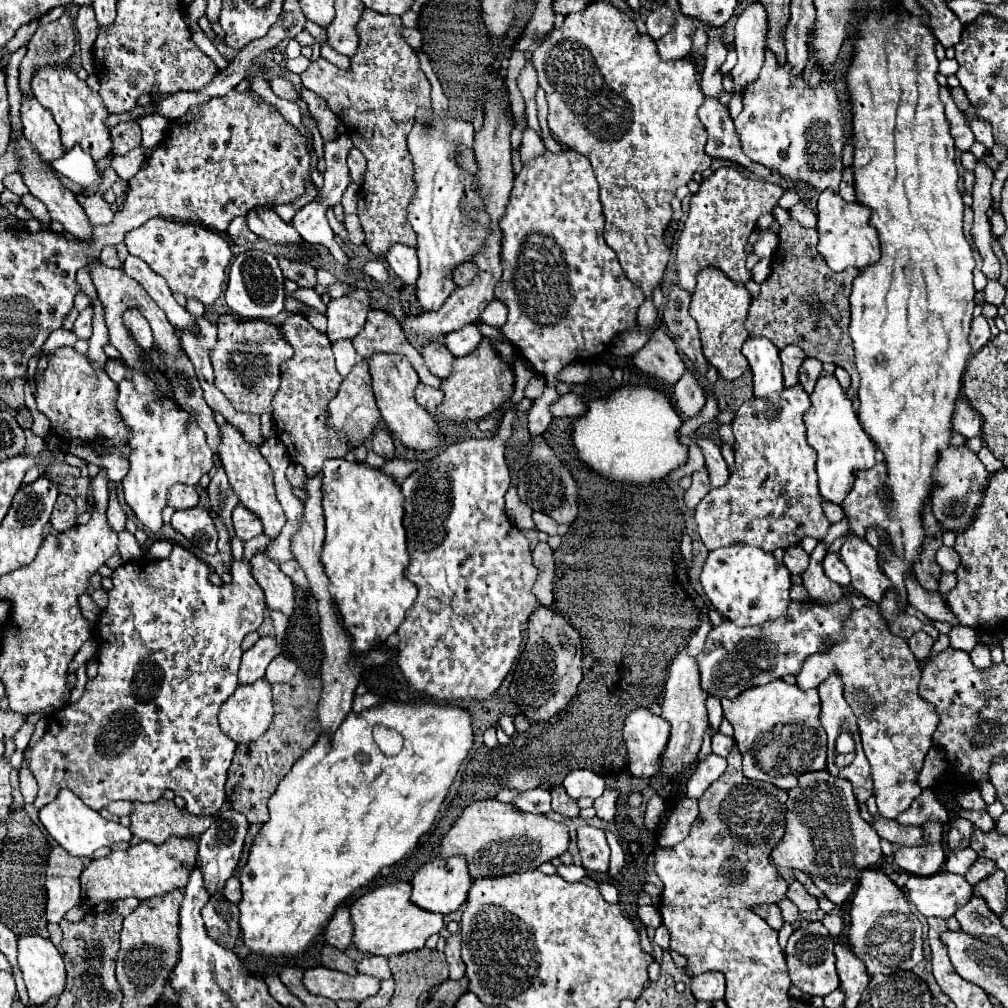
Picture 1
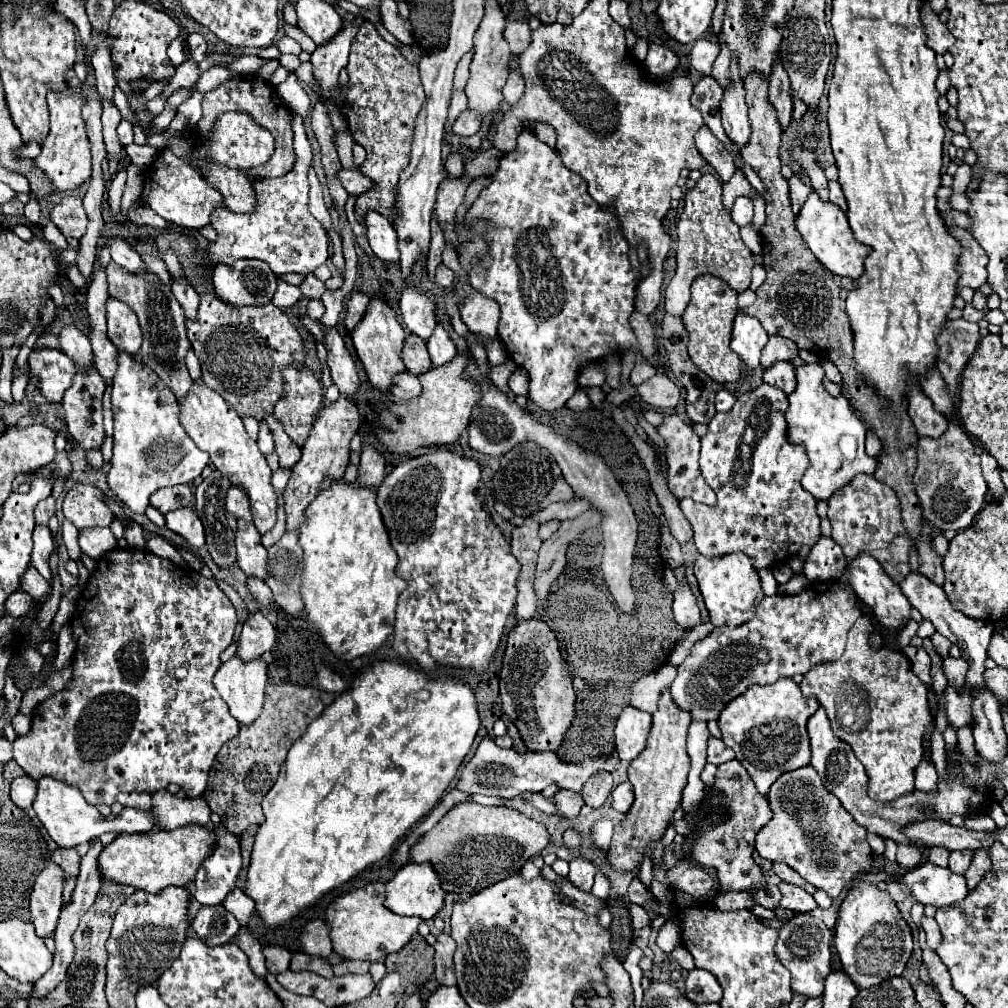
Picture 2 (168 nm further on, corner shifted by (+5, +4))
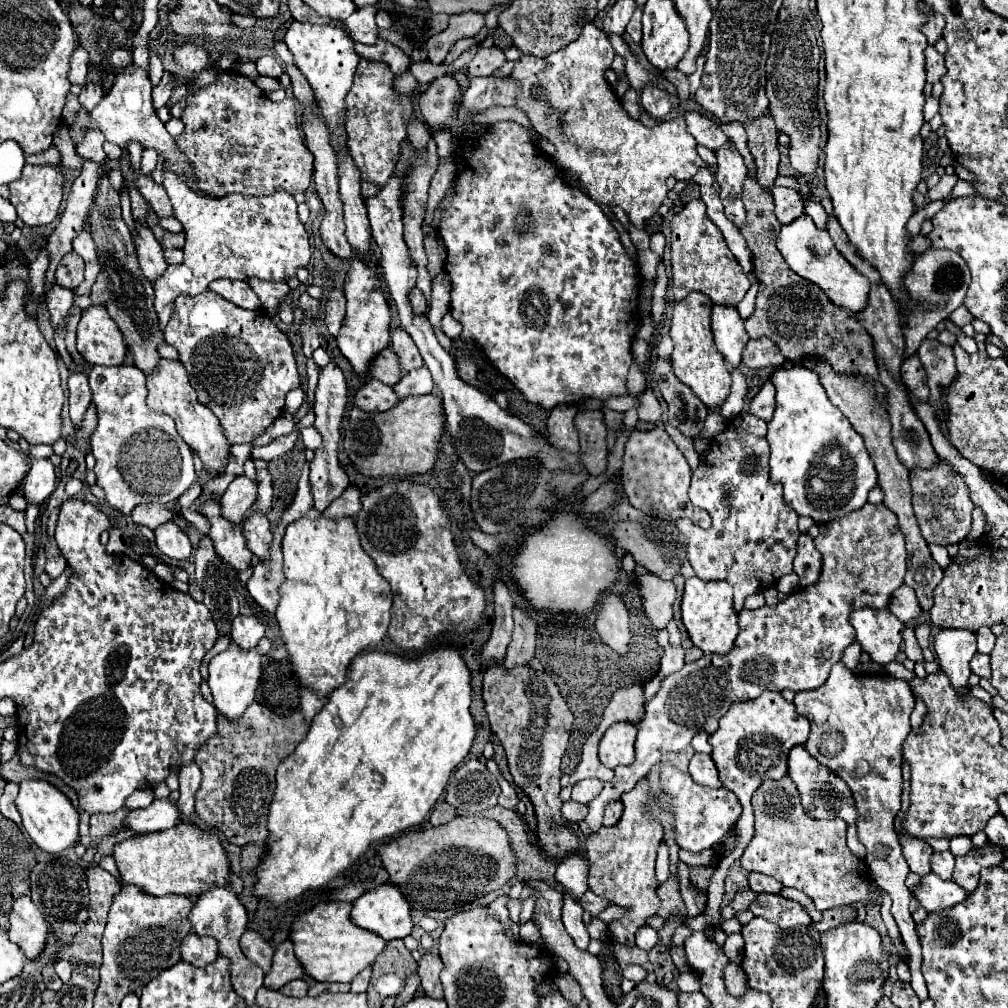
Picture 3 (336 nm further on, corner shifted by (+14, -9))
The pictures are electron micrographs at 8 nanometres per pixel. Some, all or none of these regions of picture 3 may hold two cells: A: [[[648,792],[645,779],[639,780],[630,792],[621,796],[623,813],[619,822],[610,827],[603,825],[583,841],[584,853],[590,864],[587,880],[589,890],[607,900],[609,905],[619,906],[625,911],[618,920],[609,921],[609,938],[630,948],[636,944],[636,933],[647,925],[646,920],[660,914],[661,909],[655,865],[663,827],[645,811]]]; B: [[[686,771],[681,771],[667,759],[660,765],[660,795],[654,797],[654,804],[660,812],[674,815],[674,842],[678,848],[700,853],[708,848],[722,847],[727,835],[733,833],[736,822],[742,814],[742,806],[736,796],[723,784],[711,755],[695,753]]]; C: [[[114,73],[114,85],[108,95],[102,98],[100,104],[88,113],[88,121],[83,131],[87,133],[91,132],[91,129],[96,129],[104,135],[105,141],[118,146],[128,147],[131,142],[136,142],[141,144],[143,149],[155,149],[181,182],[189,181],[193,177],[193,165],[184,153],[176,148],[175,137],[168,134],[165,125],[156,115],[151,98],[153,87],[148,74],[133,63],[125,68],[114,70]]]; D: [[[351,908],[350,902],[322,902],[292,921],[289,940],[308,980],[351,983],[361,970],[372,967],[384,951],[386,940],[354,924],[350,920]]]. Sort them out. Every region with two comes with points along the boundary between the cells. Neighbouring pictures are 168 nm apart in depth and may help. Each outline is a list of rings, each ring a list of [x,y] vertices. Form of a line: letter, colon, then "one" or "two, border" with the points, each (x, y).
A: one
B: two, border (687, 769), (688, 774), (697, 783), (712, 788), (722, 787)
C: one
D: one

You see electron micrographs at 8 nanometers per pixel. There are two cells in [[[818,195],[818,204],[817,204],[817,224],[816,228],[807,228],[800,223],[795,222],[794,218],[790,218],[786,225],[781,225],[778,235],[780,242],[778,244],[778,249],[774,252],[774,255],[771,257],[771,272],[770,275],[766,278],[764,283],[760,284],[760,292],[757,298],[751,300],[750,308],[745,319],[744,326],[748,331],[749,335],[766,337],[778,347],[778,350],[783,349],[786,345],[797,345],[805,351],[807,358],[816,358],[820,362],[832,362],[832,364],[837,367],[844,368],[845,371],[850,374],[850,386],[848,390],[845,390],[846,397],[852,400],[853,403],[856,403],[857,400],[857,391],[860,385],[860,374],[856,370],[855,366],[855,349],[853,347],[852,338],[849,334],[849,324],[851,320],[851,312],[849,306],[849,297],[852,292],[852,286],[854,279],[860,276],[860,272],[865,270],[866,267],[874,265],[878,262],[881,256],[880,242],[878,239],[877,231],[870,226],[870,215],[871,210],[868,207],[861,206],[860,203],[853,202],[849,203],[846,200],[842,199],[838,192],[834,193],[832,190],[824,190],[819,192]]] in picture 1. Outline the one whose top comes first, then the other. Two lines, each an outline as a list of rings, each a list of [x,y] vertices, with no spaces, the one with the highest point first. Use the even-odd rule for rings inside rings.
[[[824,190],[819,194],[815,228],[818,234],[816,249],[831,271],[840,273],[848,268],[856,268],[861,272],[878,262],[881,256],[880,242],[877,231],[870,226],[871,210],[860,203],[847,202],[838,192],[834,193],[832,190]]]
[[[794,218],[781,225],[777,235],[780,242],[771,257],[770,275],[760,284],[757,298],[751,300],[744,326],[749,335],[770,339],[778,350],[786,345],[797,345],[807,358],[844,368],[851,380],[849,389],[845,390],[846,397],[856,403],[860,374],[856,370],[855,349],[849,334],[849,297],[860,270],[831,271],[816,249],[818,234],[815,228],[804,227]]]

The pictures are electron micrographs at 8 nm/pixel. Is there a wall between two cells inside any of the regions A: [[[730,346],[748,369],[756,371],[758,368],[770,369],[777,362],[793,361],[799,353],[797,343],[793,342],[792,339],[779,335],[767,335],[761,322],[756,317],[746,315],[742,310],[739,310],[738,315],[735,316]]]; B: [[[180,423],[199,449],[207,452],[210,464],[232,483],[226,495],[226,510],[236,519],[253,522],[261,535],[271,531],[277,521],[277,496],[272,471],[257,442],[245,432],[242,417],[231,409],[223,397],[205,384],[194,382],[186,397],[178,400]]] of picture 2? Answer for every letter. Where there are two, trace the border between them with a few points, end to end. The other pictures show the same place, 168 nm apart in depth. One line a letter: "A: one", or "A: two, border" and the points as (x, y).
A: two, border (770, 336), (760, 354), (760, 367)
B: two, border (232, 486), (238, 486), (248, 498), (252, 521)

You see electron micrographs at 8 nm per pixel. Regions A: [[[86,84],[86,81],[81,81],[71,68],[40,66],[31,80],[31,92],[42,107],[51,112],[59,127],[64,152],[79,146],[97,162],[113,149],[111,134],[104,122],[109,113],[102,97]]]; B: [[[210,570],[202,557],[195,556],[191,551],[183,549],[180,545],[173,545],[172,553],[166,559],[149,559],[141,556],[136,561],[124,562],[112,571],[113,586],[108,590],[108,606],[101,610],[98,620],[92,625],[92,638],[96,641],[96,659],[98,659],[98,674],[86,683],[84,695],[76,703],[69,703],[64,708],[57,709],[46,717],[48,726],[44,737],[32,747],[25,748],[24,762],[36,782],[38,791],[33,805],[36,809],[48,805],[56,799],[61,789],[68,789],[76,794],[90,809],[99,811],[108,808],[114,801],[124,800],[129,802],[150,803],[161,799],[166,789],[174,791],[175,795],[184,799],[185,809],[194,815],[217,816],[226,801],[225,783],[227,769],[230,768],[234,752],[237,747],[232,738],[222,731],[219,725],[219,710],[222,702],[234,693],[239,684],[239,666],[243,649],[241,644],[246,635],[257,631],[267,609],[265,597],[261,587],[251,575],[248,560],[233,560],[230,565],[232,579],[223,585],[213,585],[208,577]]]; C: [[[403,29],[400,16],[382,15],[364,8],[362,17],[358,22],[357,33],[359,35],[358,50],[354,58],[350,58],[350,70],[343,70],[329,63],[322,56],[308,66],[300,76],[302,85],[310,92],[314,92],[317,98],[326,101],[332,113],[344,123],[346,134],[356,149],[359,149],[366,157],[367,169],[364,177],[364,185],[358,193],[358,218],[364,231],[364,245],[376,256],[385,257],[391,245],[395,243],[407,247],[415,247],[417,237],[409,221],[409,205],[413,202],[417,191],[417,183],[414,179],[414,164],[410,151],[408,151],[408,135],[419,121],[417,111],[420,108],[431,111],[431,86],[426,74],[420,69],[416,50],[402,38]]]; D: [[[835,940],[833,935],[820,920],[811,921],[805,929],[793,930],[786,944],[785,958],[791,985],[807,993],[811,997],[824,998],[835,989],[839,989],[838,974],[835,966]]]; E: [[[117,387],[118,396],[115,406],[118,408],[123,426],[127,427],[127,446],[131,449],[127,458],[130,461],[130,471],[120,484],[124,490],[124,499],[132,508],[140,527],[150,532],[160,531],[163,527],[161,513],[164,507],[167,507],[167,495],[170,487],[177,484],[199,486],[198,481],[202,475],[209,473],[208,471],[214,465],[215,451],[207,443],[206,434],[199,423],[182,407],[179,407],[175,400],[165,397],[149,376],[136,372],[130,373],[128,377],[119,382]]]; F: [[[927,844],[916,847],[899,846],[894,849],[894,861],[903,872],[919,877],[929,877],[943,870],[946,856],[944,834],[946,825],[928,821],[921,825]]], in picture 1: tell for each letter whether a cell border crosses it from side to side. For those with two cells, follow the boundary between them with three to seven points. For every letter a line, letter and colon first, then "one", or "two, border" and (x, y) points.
A: one
B: one
C: one
D: one
E: one
F: one

